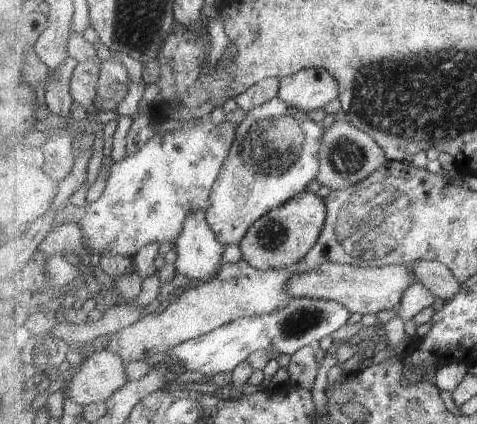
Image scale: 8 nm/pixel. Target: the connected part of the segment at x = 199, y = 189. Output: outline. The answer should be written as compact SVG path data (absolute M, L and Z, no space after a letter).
M202 120L199 125L184 126L178 131L158 131L156 135L139 151L126 155L123 160L111 163L106 188L100 198L84 207L68 204L58 215L61 224L76 224L81 227L88 252L107 253L133 258L151 243L165 245L176 244L185 229L186 221L195 211L207 212L211 206L210 198L213 185L216 185L220 172L224 168L233 143L236 141L238 125L229 121L221 124Z

